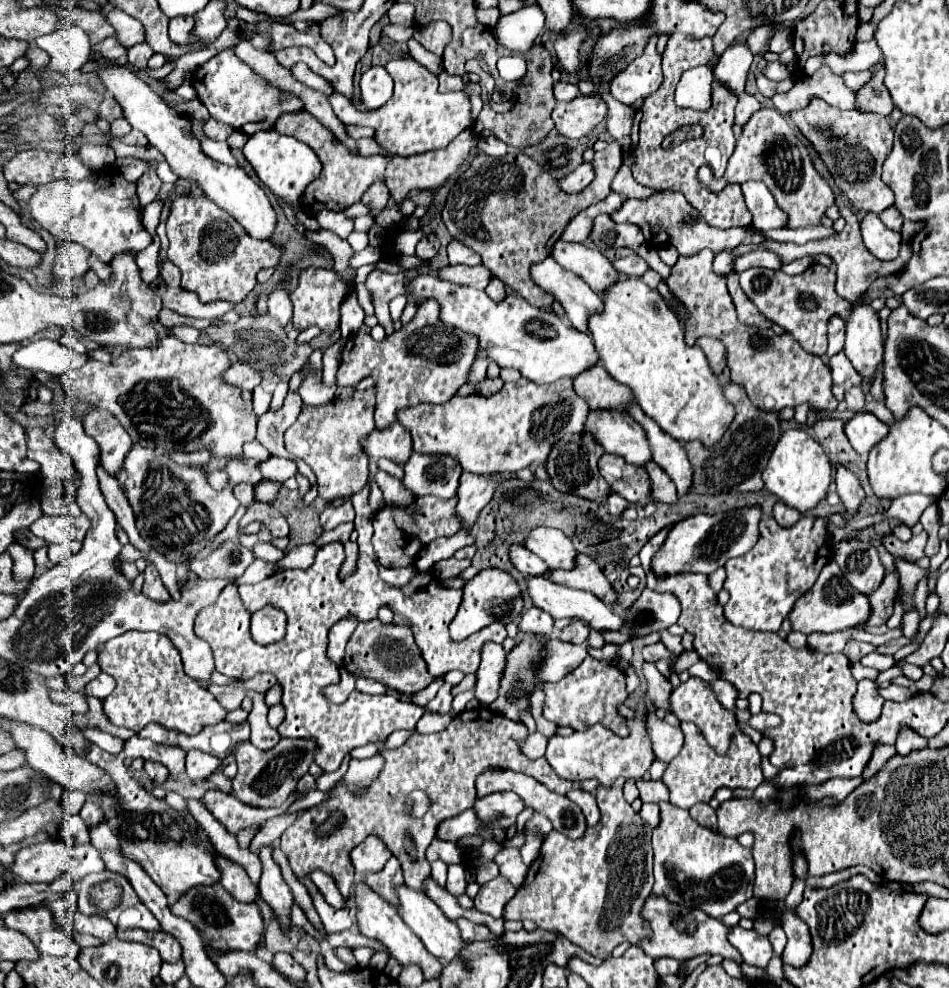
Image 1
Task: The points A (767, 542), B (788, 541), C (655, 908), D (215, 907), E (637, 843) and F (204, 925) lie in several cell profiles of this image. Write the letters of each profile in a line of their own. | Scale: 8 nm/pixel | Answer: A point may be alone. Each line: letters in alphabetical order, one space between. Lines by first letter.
A B
C
D F
E

